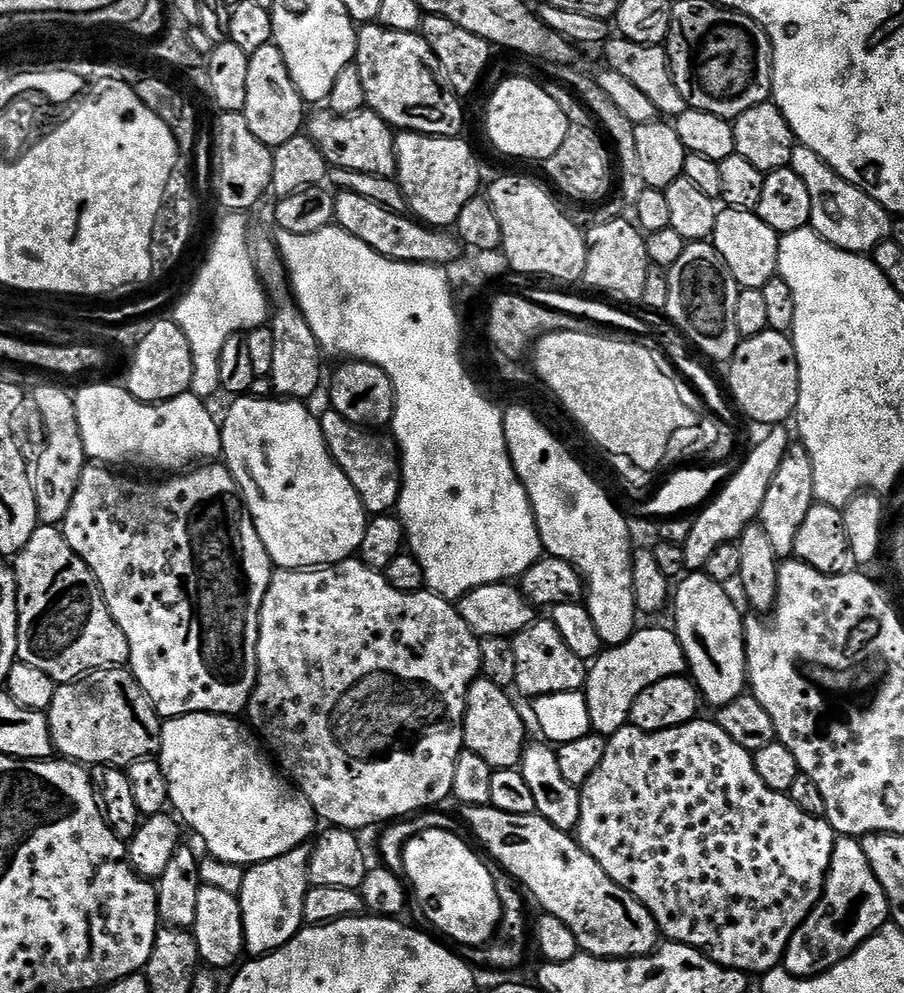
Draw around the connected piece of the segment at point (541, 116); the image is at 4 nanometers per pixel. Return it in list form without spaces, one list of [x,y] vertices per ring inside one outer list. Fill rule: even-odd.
[[[504,80],[488,100],[488,136],[504,156],[546,161],[562,146],[569,127],[570,119],[563,106],[532,80]]]

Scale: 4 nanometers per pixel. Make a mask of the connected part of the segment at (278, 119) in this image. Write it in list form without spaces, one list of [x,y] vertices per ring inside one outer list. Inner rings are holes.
[[[267,44],[262,46],[262,50],[254,50],[248,61],[250,70],[246,81],[244,117],[246,122],[250,122],[250,130],[258,137],[258,142],[275,150],[282,146],[282,142],[290,142],[290,138],[301,135],[306,124],[306,105],[298,94],[294,78],[290,78],[290,70],[275,44]]]

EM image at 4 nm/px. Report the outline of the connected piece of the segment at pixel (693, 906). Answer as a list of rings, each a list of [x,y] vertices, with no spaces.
[[[697,718],[689,724],[661,732],[643,732],[625,726],[607,737],[607,741],[606,754],[598,770],[594,770],[594,774],[590,774],[590,778],[580,788],[582,810],[574,833],[580,849],[588,852],[590,858],[594,858],[594,862],[598,862],[598,866],[602,866],[602,870],[606,870],[606,874],[610,874],[610,878],[622,886],[622,890],[638,898],[638,902],[650,910],[657,928],[669,941],[696,948],[699,952],[705,952],[714,962],[739,972],[763,974],[777,967],[784,959],[790,938],[824,892],[824,880],[828,877],[838,833],[829,826],[827,820],[798,810],[787,794],[770,790],[770,786],[758,778],[758,770],[752,761],[753,753],[738,746],[738,742],[734,742],[734,738],[730,738],[730,734],[726,734],[726,730],[722,730],[715,719]]]

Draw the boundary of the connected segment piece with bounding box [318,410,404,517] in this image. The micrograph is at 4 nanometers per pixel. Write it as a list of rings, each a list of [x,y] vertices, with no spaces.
[[[331,410],[319,413],[318,419],[328,453],[342,474],[350,478],[350,486],[354,486],[364,511],[369,517],[391,513],[399,505],[404,485],[404,466],[400,463],[400,448],[395,439],[383,431],[360,428],[354,422],[346,422],[342,414]]]

